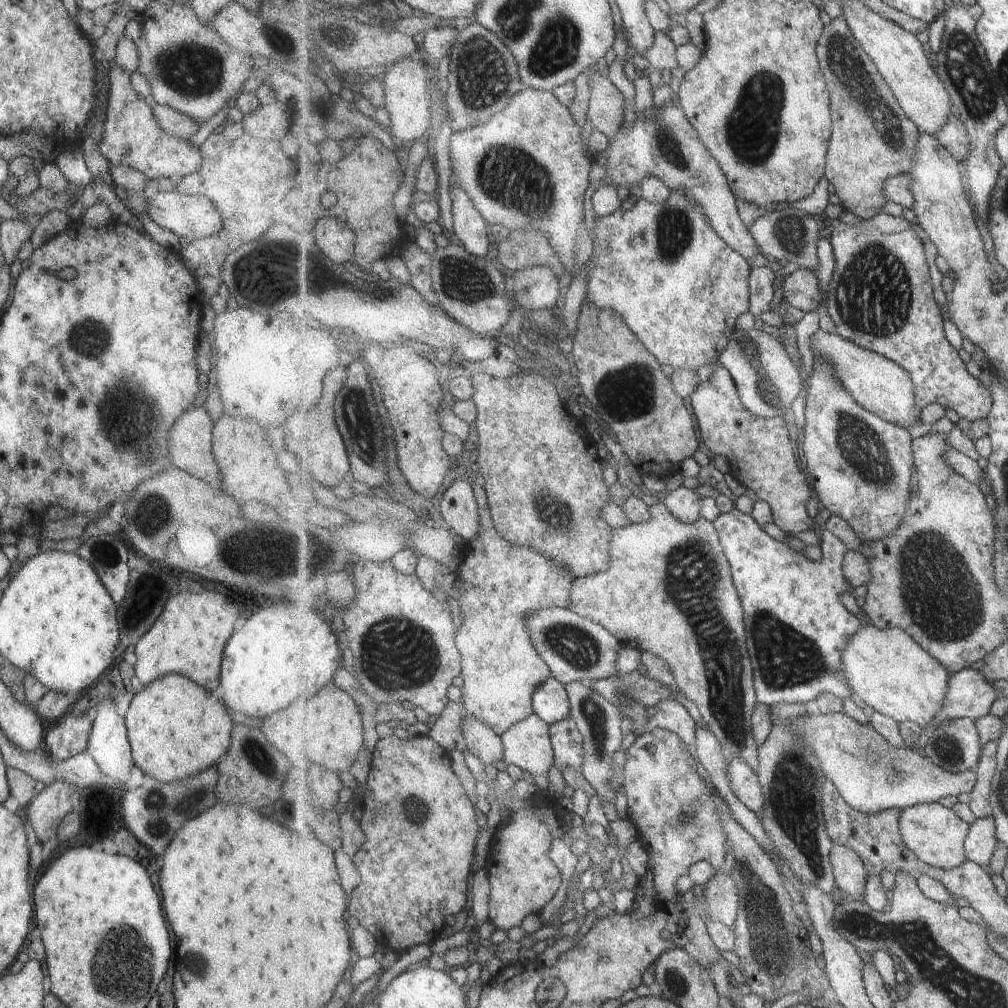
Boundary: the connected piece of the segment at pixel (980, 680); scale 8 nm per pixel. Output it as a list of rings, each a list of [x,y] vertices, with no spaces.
[[[965,668],[961,672],[953,673],[949,680],[945,708],[931,724],[927,724],[927,732],[935,729],[943,720],[958,717],[977,720],[988,716],[995,700],[998,700],[997,690],[993,683],[985,680],[980,670]]]

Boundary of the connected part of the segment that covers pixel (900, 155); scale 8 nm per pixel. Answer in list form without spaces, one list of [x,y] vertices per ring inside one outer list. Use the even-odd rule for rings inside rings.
[[[843,16],[826,26],[817,46],[817,56],[821,56],[821,70],[829,80],[833,104],[833,136],[824,177],[843,200],[844,209],[869,220],[880,214],[889,202],[883,194],[885,180],[913,168],[920,130],[907,116],[893,88],[857,41]]]

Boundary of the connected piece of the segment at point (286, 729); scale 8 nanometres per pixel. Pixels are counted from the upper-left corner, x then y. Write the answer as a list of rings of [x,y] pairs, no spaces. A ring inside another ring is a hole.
[[[329,683],[309,700],[294,700],[285,708],[270,714],[267,718],[262,718],[259,720],[257,728],[281,754],[288,758],[291,767],[320,764],[338,775],[343,771],[348,771],[353,766],[353,762],[357,760],[357,750],[363,748],[363,734],[365,734],[363,732],[363,716],[355,704],[355,700],[348,692],[334,686],[333,683]]]

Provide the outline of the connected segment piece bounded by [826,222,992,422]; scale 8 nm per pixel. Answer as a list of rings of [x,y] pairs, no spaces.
[[[841,222],[833,230],[830,240],[837,266],[826,294],[826,306],[837,326],[837,333],[846,340],[861,344],[862,348],[889,356],[890,360],[905,368],[916,388],[917,408],[922,410],[929,404],[938,403],[971,422],[988,419],[992,412],[991,392],[967,372],[959,352],[945,336],[943,316],[939,304],[933,298],[931,270],[921,238],[909,228],[898,234],[885,234],[869,226],[855,228]]]

